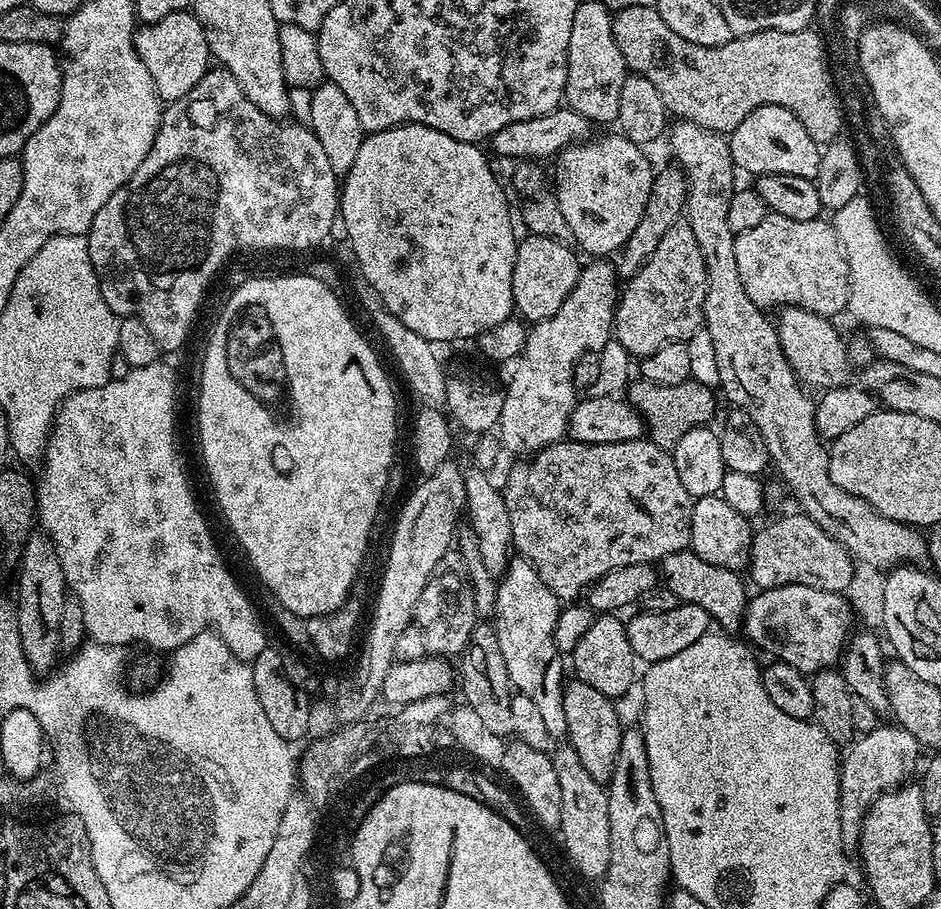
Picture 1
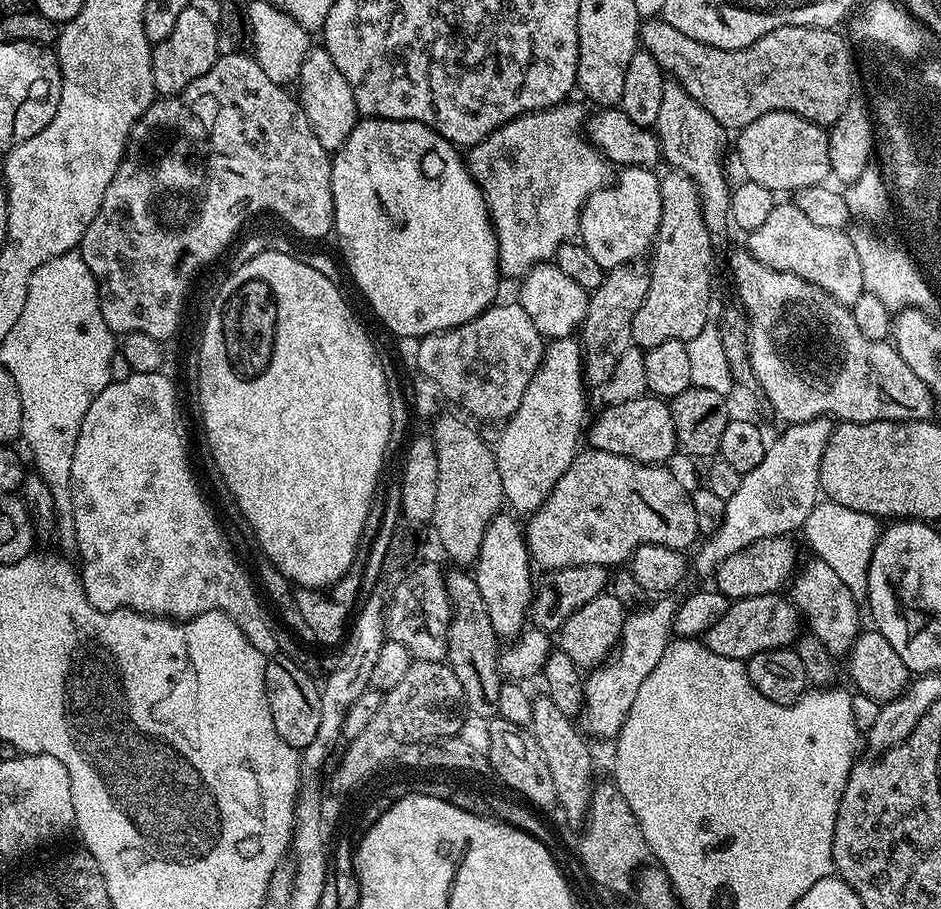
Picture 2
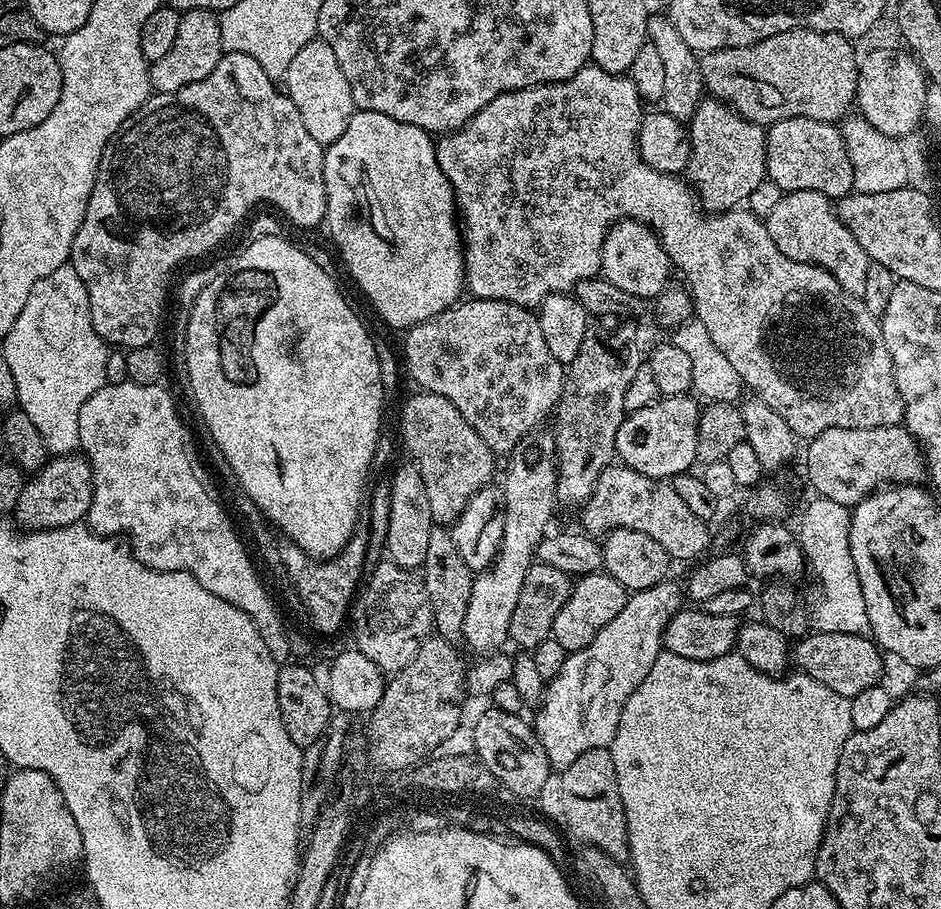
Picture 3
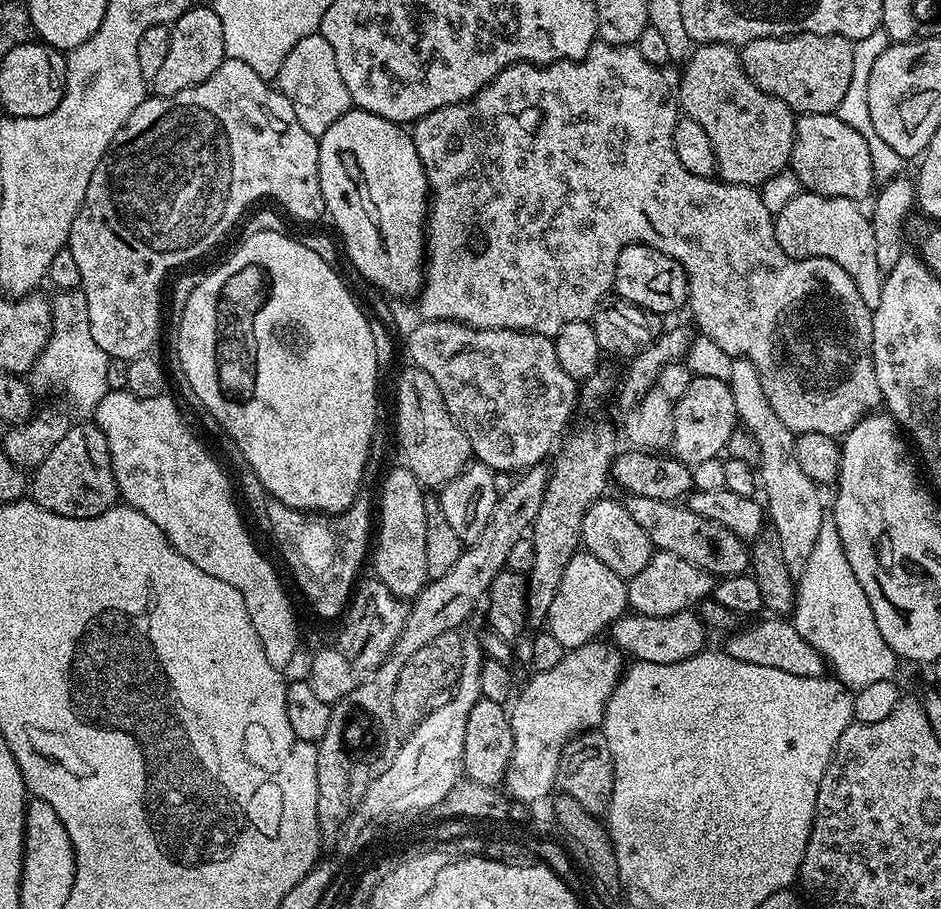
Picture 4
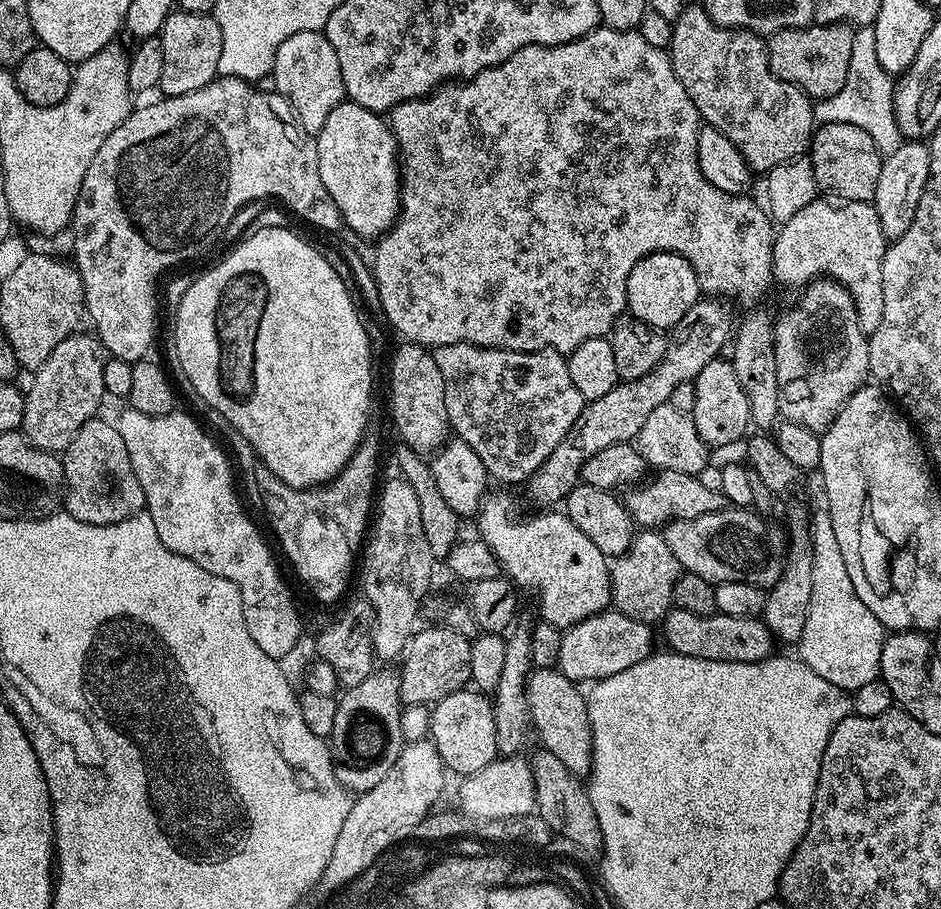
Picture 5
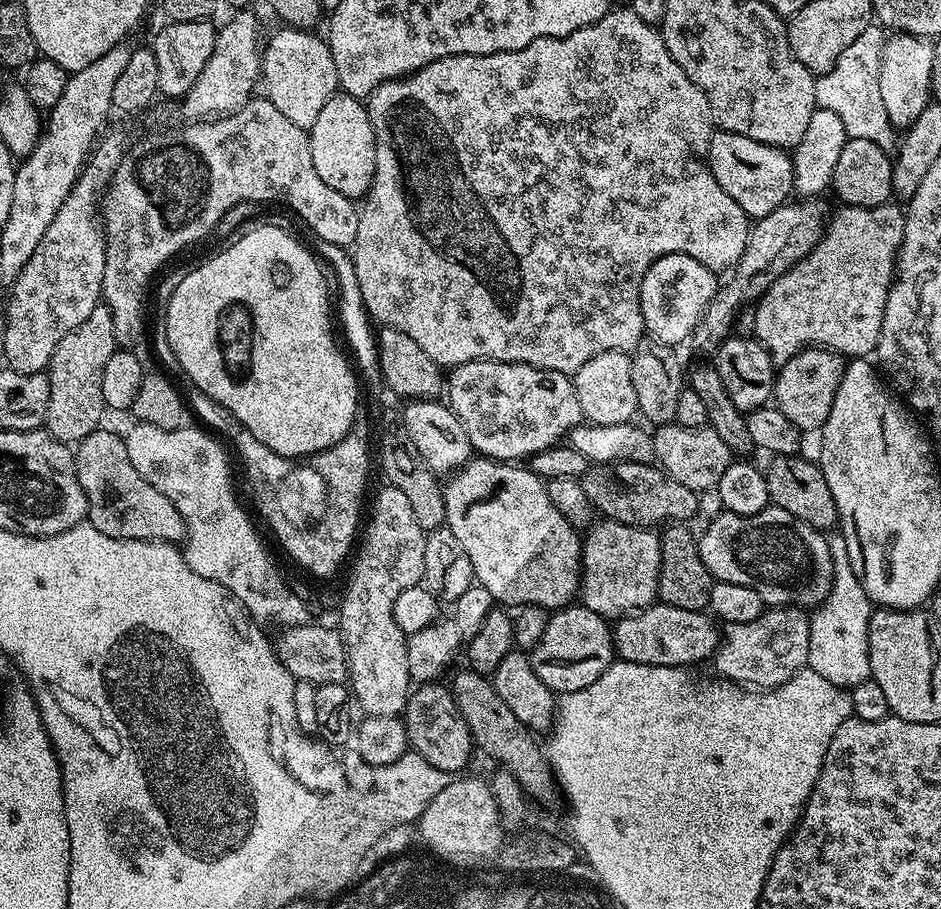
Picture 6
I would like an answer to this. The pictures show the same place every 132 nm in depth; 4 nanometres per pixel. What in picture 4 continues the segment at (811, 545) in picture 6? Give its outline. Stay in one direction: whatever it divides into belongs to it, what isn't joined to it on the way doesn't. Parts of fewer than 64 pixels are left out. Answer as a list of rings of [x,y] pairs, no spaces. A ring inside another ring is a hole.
[[[629,495],[626,503],[630,514],[634,514],[634,522],[646,530],[659,551],[678,554],[678,558],[712,573],[716,578],[739,576],[749,571],[749,545],[741,536],[734,534],[734,530],[718,522],[710,522],[702,518],[702,514],[694,514],[680,502]]]

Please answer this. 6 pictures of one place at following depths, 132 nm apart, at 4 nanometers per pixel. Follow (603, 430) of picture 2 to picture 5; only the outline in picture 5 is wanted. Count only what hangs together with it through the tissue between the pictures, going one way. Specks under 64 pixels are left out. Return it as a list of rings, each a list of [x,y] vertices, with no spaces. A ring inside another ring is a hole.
[[[717,358],[712,360],[694,382],[694,406],[691,413],[698,438],[707,444],[709,449],[724,448],[735,440],[743,441],[752,424],[750,402],[738,382],[731,359]],[[745,431],[745,432],[744,432]]]

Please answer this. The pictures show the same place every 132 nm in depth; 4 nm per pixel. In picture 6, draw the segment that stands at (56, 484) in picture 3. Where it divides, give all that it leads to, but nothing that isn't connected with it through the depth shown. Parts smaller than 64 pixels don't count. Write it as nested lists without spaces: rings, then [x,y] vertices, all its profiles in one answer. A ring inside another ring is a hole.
[[[97,428],[74,448],[78,482],[88,503],[87,523],[92,524],[94,530],[102,530],[102,534],[110,534],[110,538],[183,541],[184,519],[174,502],[170,502],[162,490],[154,490],[154,486],[134,470],[134,462],[130,462],[130,454],[126,454],[124,436],[107,432],[106,428]]]

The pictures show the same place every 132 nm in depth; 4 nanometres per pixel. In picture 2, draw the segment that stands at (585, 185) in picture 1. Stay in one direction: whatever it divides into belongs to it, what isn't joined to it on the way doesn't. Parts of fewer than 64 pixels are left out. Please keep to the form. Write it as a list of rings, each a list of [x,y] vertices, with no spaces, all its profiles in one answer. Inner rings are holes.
[[[621,167],[617,172],[620,173],[617,176],[615,173],[614,183],[611,186],[598,189],[594,194],[590,194],[590,198],[584,201],[584,209],[580,211],[579,243],[584,245],[584,249],[588,251],[590,258],[594,258],[594,262],[598,262],[598,266],[605,270],[639,261],[640,255],[644,251],[645,255],[653,247],[662,218],[660,176],[652,168]]]

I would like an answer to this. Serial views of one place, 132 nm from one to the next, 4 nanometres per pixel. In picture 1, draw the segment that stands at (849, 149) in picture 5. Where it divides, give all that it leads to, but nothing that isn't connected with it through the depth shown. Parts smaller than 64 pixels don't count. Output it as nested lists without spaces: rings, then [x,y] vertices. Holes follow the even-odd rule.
[[[758,106],[727,137],[732,163],[741,173],[752,172],[753,177],[766,174],[798,174],[815,180],[820,169],[821,145],[810,138],[806,126],[782,106]]]

